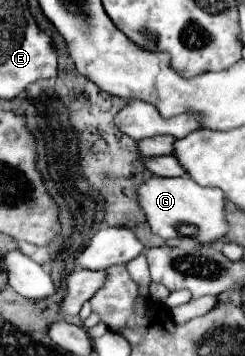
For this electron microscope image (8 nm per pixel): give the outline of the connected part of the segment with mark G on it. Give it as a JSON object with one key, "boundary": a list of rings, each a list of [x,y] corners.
{"boundary":[[[151,177],[147,183],[143,183],[137,189],[139,203],[147,215],[147,221],[163,239],[181,237],[183,227],[193,227],[195,235],[193,239],[199,243],[213,243],[227,237],[229,225],[225,221],[225,195],[219,189],[201,187],[191,177],[177,177],[177,179],[163,179],[163,177]]]}

